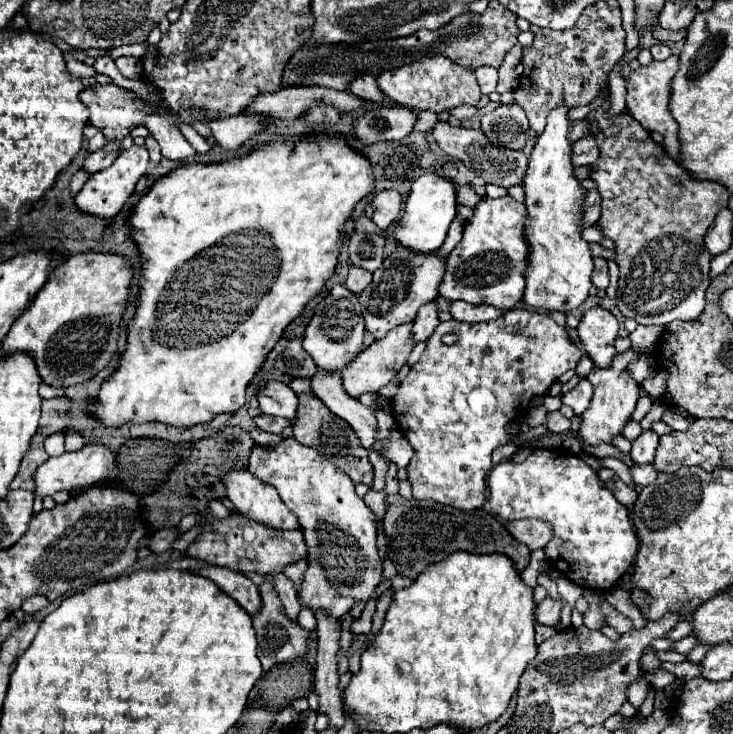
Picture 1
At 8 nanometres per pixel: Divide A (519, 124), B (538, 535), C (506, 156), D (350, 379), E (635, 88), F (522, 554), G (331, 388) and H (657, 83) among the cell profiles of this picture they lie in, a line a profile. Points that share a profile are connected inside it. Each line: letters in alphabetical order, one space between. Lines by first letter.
A
B
C
D
E H
F
G

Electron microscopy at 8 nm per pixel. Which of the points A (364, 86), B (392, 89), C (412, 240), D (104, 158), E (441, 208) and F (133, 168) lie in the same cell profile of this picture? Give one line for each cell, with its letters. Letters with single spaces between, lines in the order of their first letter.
A
B
C E
D
F

